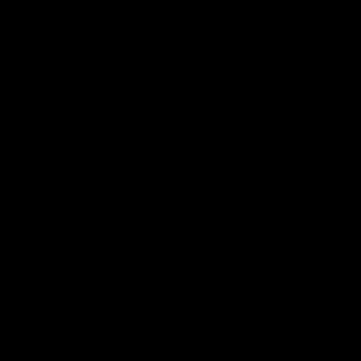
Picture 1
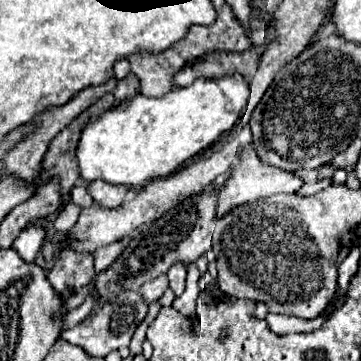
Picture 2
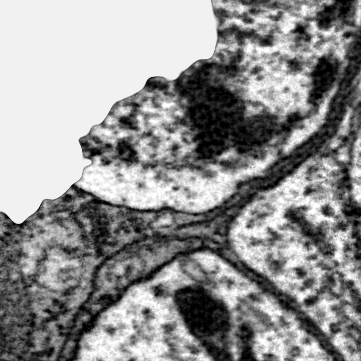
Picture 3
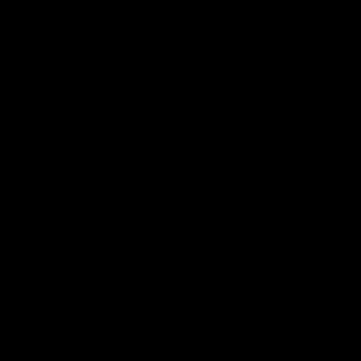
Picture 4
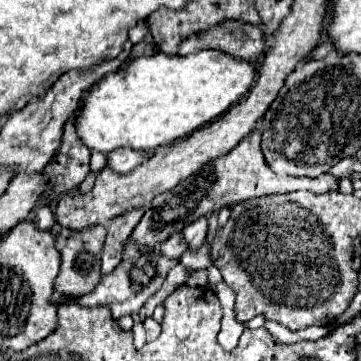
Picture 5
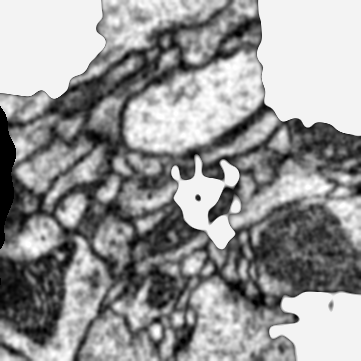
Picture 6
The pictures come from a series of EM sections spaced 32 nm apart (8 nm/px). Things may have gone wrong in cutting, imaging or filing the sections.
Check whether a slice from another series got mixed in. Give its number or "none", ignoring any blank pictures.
3

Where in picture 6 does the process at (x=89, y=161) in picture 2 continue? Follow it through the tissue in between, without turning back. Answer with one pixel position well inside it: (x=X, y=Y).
(x=191, y=110)

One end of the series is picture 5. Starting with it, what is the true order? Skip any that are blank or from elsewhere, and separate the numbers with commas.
5, 2, 6

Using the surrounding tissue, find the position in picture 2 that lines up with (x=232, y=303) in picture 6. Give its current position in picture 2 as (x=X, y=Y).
(x=190, y=334)

